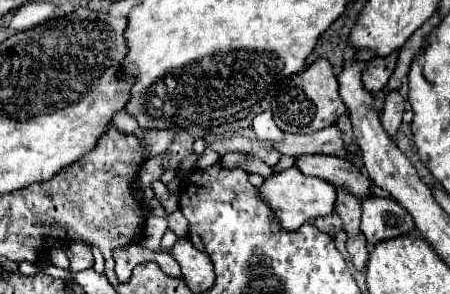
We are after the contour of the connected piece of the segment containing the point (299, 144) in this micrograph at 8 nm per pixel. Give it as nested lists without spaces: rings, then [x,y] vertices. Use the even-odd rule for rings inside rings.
[[[330,125],[322,131],[308,133],[308,135],[286,133],[284,139],[280,143],[276,143],[274,147],[284,155],[294,155],[294,157],[316,155],[316,153],[348,157],[348,151],[342,141],[342,133],[340,133],[340,129],[336,129],[336,125]]]

